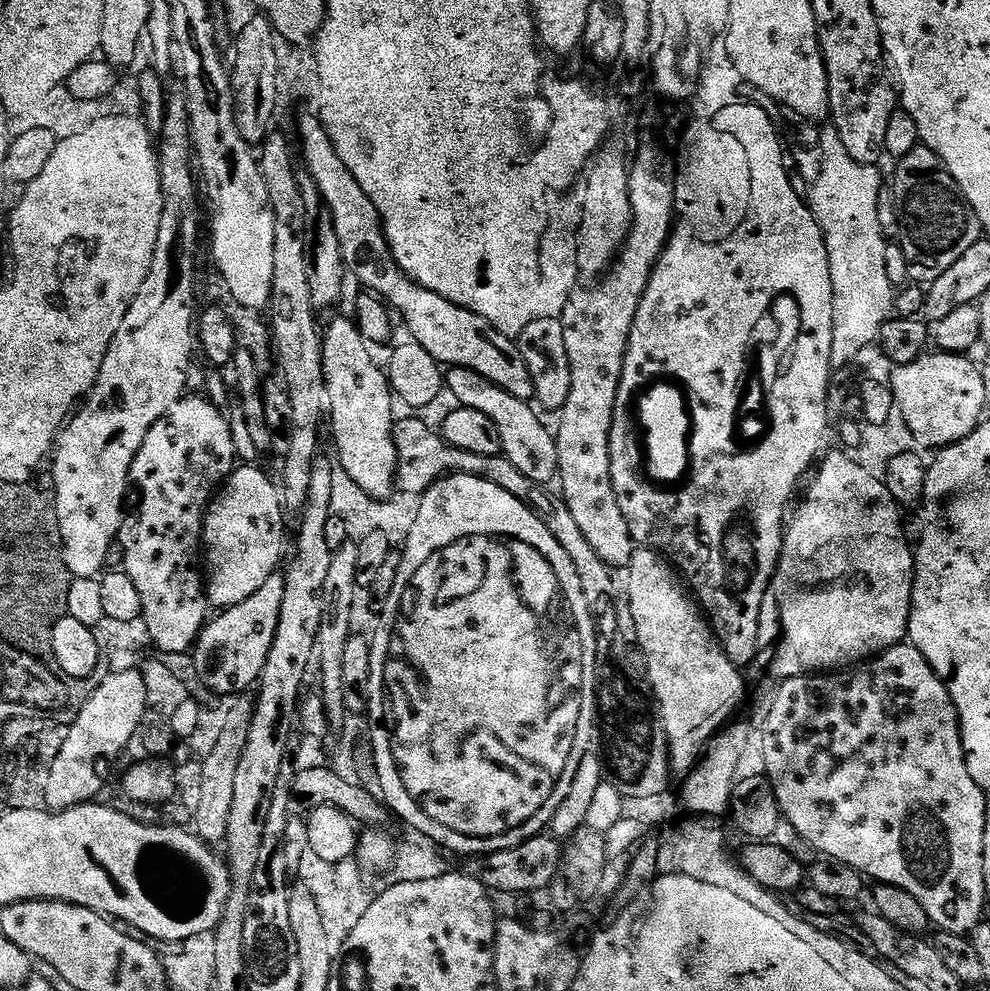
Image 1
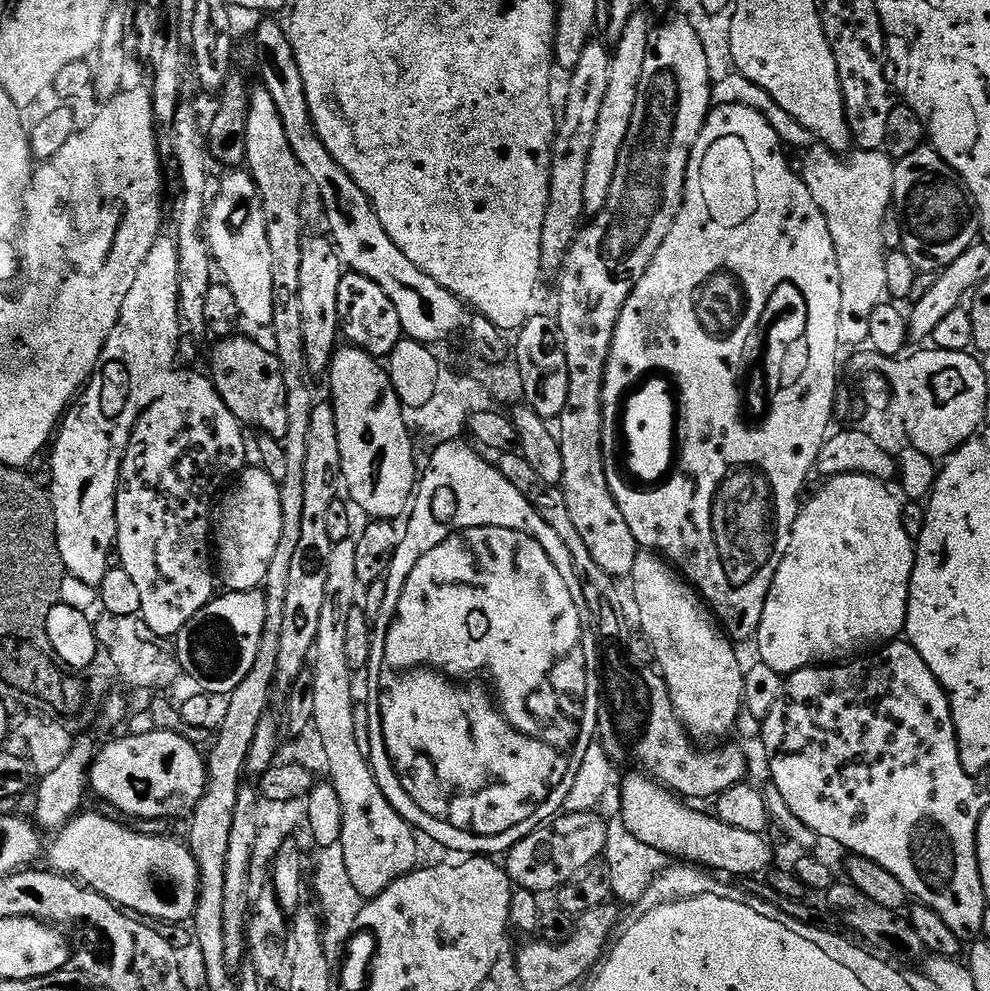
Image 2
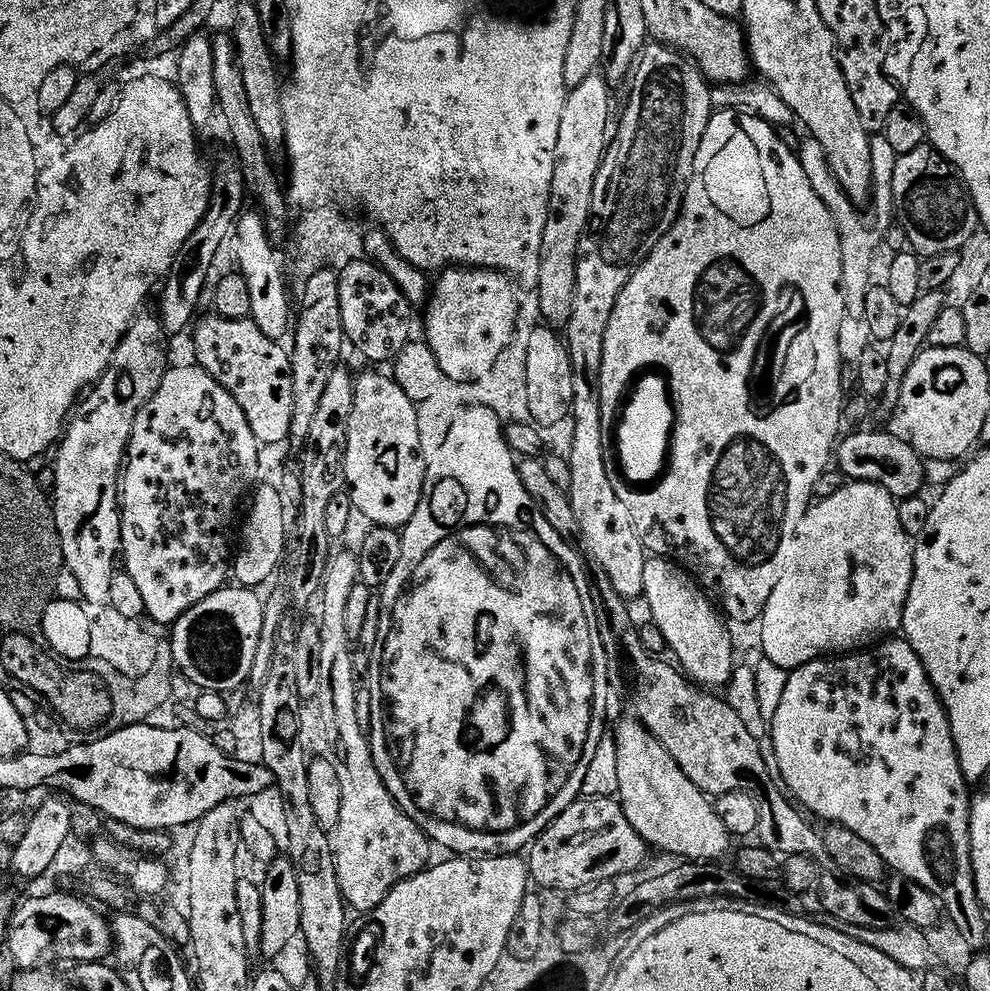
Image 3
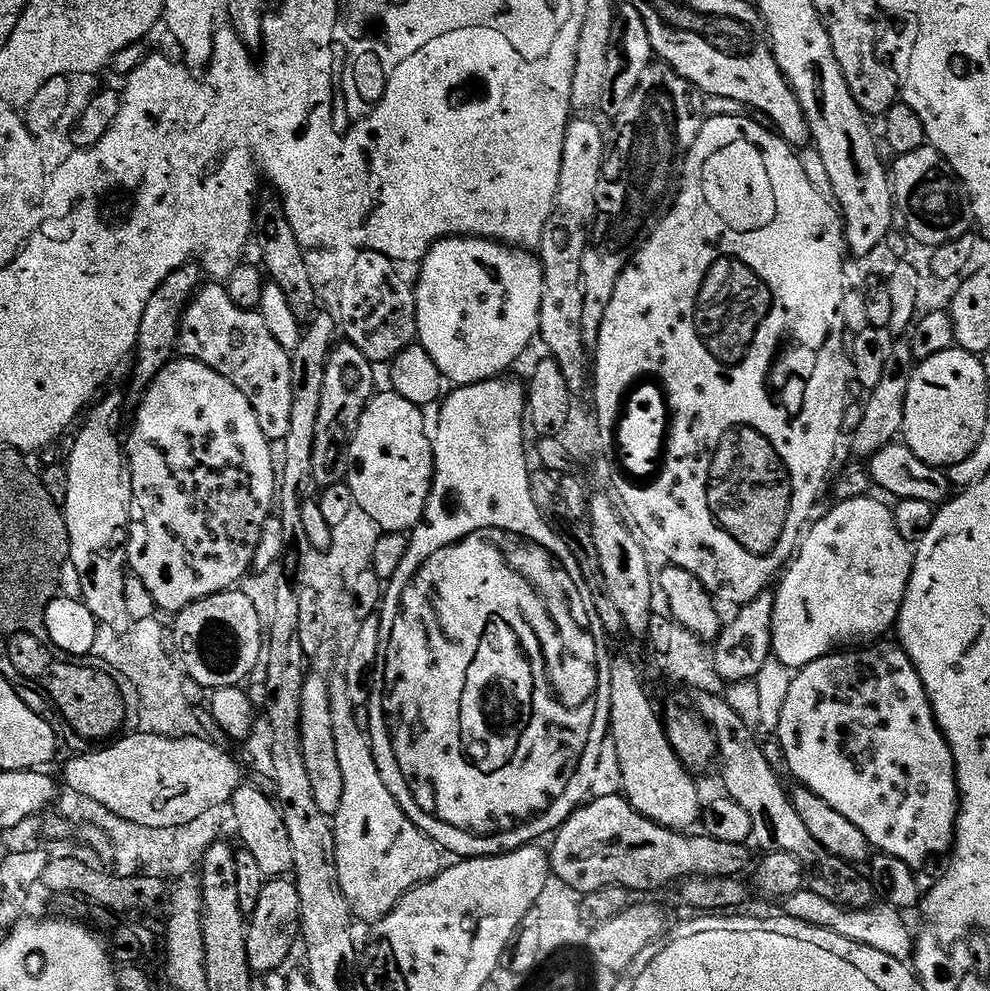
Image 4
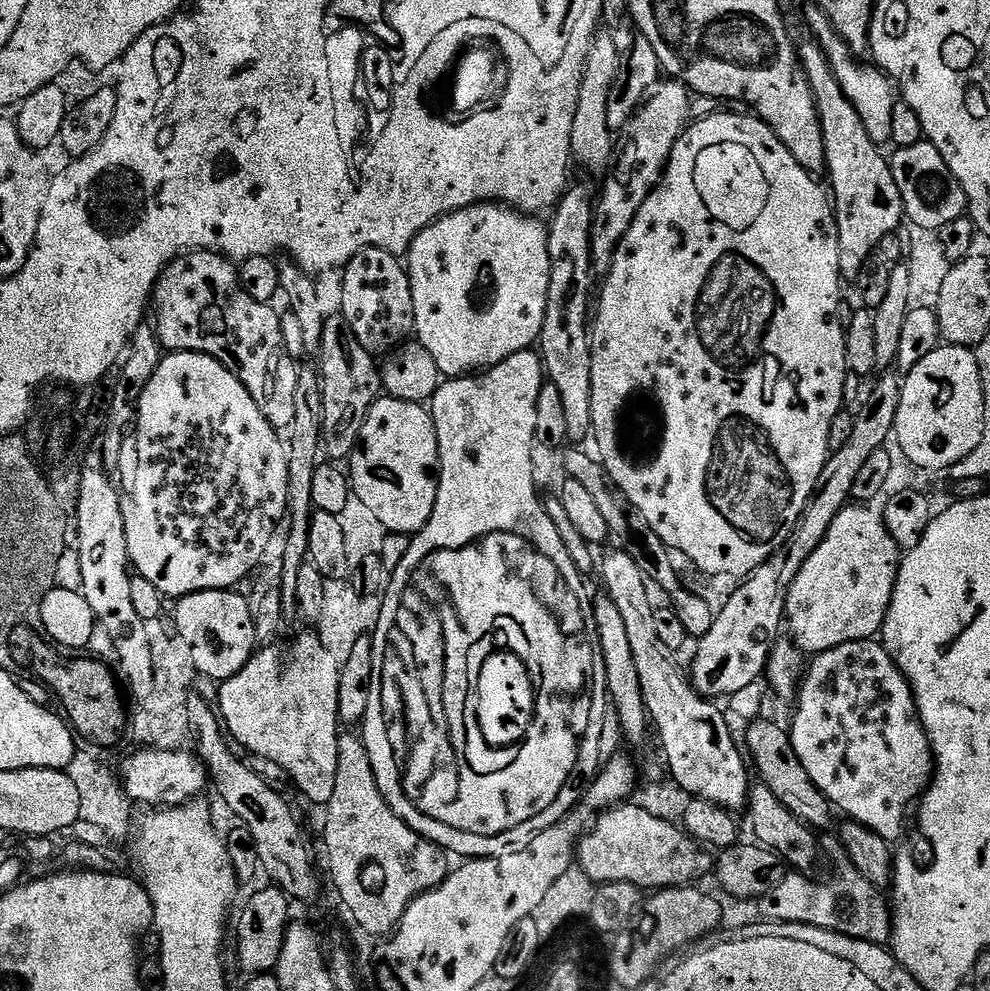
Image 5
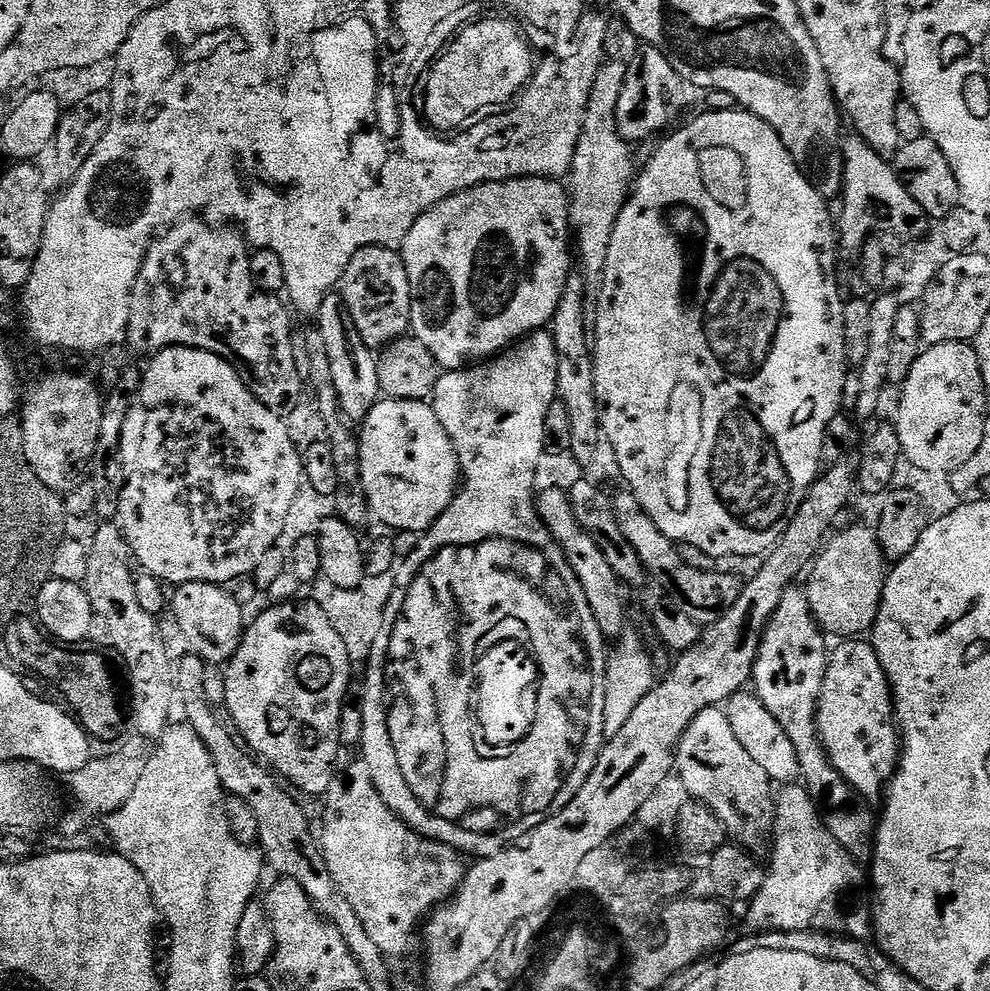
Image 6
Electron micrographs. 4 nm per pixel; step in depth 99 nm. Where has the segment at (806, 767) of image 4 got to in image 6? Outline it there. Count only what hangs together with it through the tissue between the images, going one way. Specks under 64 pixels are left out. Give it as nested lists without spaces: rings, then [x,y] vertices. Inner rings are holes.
[[[848,638],[837,644],[840,645],[829,651],[826,674],[822,678],[822,690],[816,703],[816,735],[834,770],[857,797],[879,797],[888,781],[896,775],[902,751],[902,741],[894,719],[892,688],[888,685],[882,664],[878,662],[878,654],[867,639]]]

